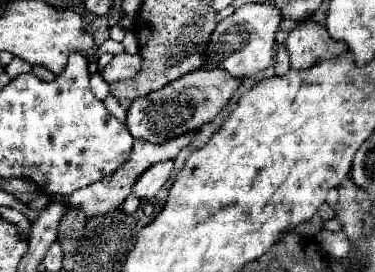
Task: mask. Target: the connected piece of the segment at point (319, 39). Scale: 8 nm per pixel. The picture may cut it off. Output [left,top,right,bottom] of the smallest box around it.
[286,20,348,68]

